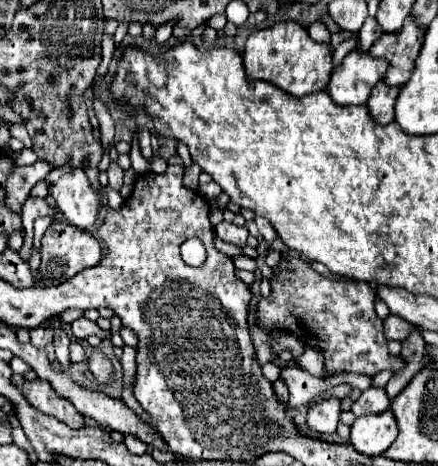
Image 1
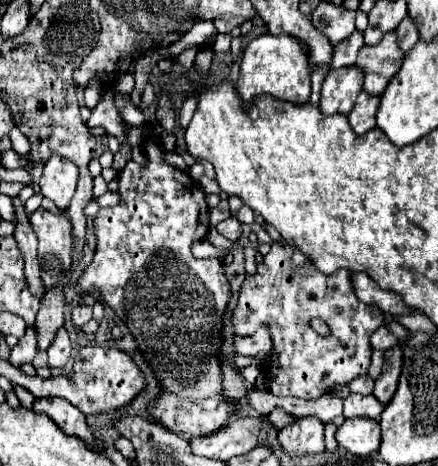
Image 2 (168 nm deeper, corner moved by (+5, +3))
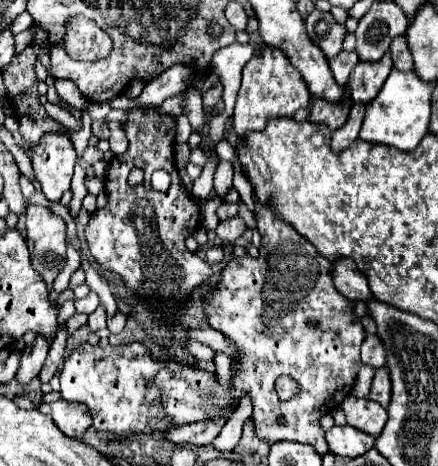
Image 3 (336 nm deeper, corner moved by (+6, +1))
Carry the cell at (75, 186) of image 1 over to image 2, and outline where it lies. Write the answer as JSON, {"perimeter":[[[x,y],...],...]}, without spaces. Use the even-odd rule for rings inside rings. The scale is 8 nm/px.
{"perimeter":[[[53,154],[47,162],[45,162],[45,170],[41,176],[41,192],[45,198],[53,200],[59,208],[67,208],[73,192],[77,188],[77,166],[69,160],[63,160],[61,156]]]}

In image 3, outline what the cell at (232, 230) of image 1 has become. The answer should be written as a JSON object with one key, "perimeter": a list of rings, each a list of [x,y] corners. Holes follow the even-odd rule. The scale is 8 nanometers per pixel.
{"perimeter":[[[236,216],[236,218],[222,220],[222,222],[218,224],[218,228],[216,228],[216,234],[218,234],[218,238],[220,238],[220,240],[236,242],[236,240],[242,236],[242,232],[244,232],[244,230],[246,230],[244,220]]]}

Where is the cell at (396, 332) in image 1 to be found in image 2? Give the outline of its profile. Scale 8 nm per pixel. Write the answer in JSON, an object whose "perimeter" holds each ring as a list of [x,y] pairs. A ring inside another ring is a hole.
{"perimeter":[[[381,326],[381,328],[377,328],[375,332],[373,332],[373,336],[371,336],[371,346],[373,346],[373,350],[389,350],[389,348],[395,348],[399,344],[399,340],[385,328],[385,326]]]}

